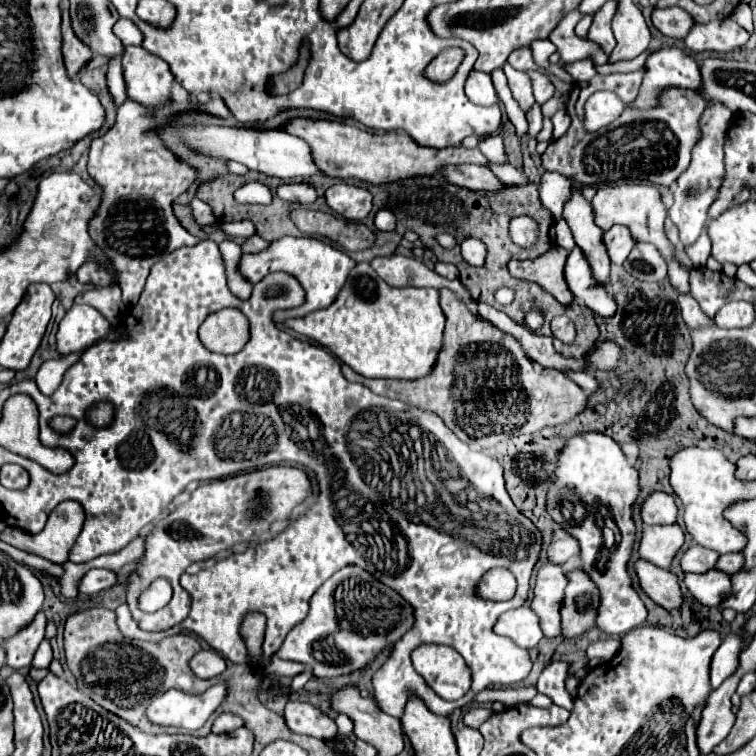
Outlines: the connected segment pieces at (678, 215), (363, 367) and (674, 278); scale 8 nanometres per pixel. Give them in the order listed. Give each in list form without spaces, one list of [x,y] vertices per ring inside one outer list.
[[[709,100],[707,108],[701,116],[701,138],[697,140],[693,148],[693,158],[689,168],[675,180],[675,202],[669,208],[669,218],[681,232],[681,242],[683,244],[693,244],[701,230],[705,228],[707,222],[707,210],[715,202],[717,192],[721,188],[723,176],[725,176],[725,166],[723,166],[723,142],[727,138],[727,130],[731,124],[733,112],[719,100]]]
[[[359,262],[343,292],[327,310],[317,310],[305,318],[295,318],[285,322],[287,328],[293,332],[313,338],[315,342],[329,348],[341,362],[355,368],[355,372],[367,378],[405,378],[417,380],[427,376],[435,362],[437,354],[443,348],[443,330],[445,330],[445,314],[439,306],[439,290],[435,288],[393,288],[385,284],[377,272],[371,268],[369,262]]]
[[[621,184],[621,186],[605,186],[599,188],[595,198],[593,198],[593,208],[595,208],[595,220],[603,230],[609,230],[613,224],[625,224],[637,238],[637,242],[649,242],[653,244],[661,256],[669,264],[669,282],[679,294],[689,292],[689,270],[681,266],[681,262],[675,256],[673,244],[665,236],[663,222],[667,218],[667,208],[661,202],[661,194],[655,186],[645,186],[645,184]]]

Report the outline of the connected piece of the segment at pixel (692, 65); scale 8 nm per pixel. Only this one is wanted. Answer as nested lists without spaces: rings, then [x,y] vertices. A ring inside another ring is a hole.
[[[661,46],[653,50],[645,62],[645,76],[634,105],[640,110],[655,108],[663,89],[669,86],[688,88],[688,84],[701,90],[701,72],[693,56],[675,46]]]

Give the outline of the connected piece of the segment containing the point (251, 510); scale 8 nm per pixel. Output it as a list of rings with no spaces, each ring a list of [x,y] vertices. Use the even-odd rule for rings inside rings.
[[[269,466],[263,470],[199,484],[187,504],[181,504],[177,510],[161,518],[147,534],[143,562],[139,570],[131,574],[127,588],[127,604],[133,618],[145,630],[167,630],[179,624],[189,614],[189,594],[179,586],[179,578],[193,562],[213,558],[219,552],[229,550],[241,542],[247,544],[257,536],[267,536],[273,522],[287,520],[293,508],[303,504],[311,494],[313,490],[307,474],[293,466]],[[157,578],[167,578],[171,582],[175,590],[173,598],[165,608],[153,614],[145,614],[139,610],[139,596]]]

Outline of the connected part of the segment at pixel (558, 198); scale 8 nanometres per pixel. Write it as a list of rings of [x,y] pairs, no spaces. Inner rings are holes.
[[[543,170],[541,174],[541,184],[539,184],[539,198],[545,207],[553,214],[553,218],[561,218],[563,204],[569,200],[569,180],[565,180],[563,174],[559,172],[547,172]]]

